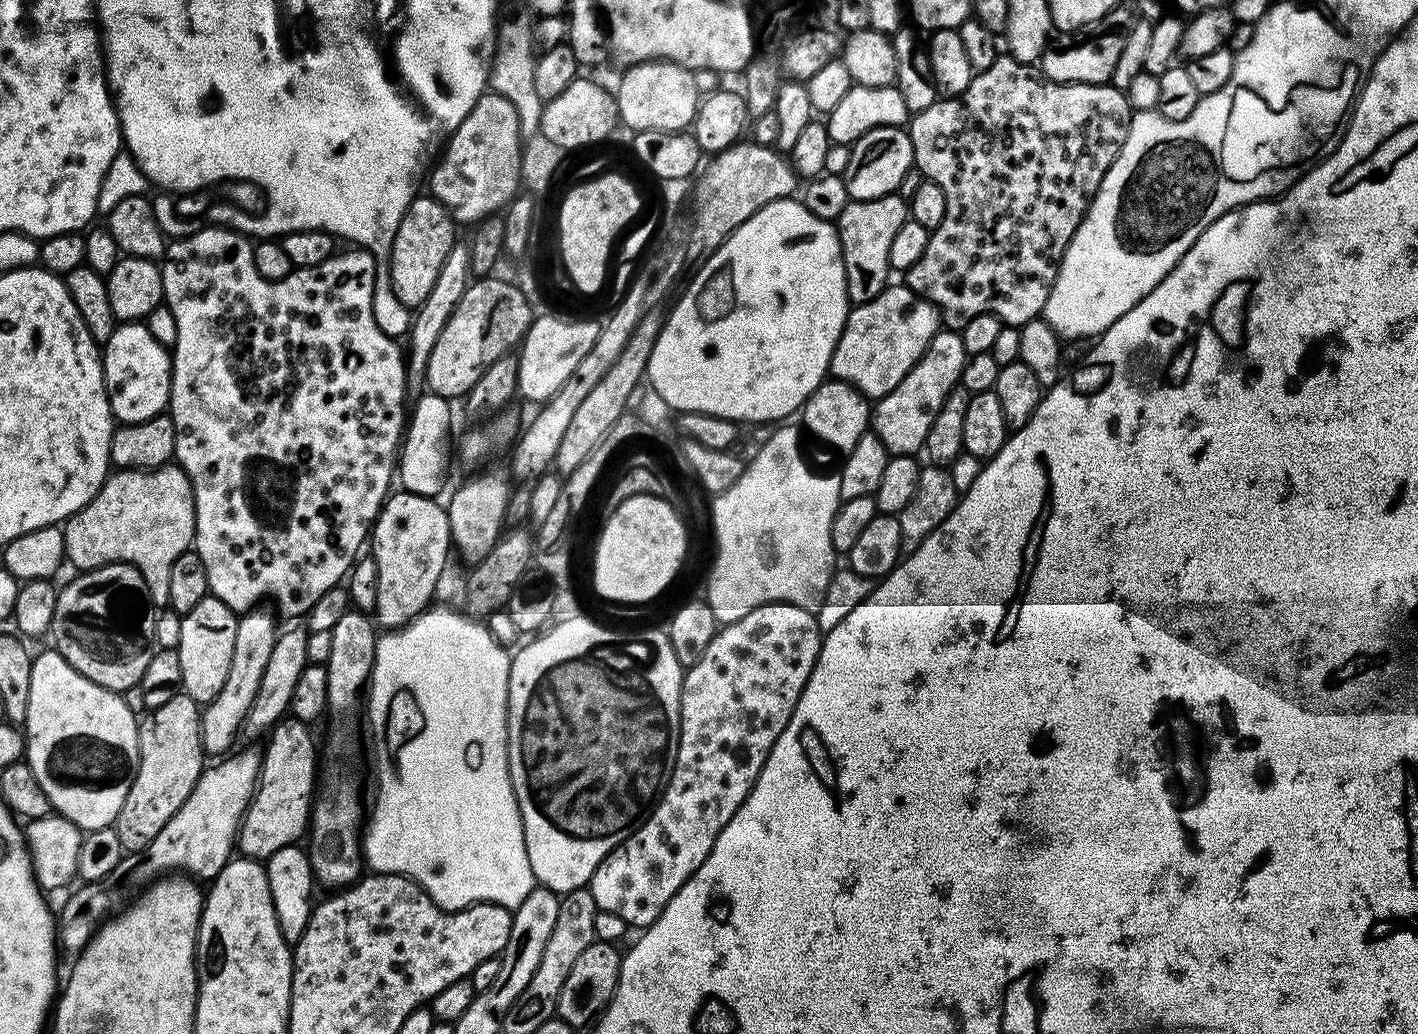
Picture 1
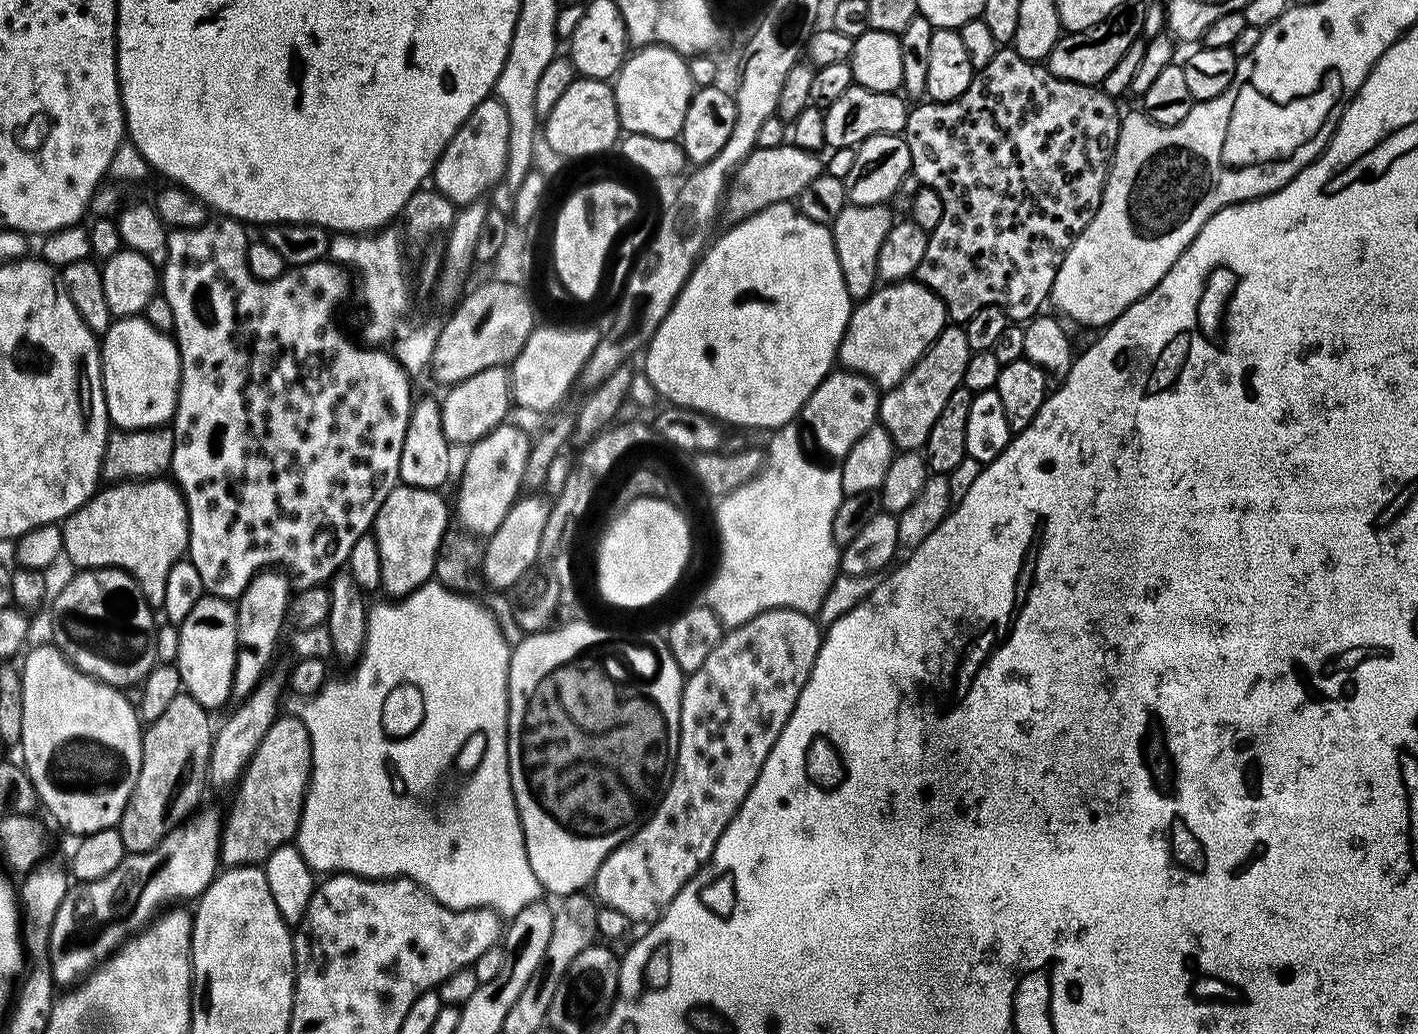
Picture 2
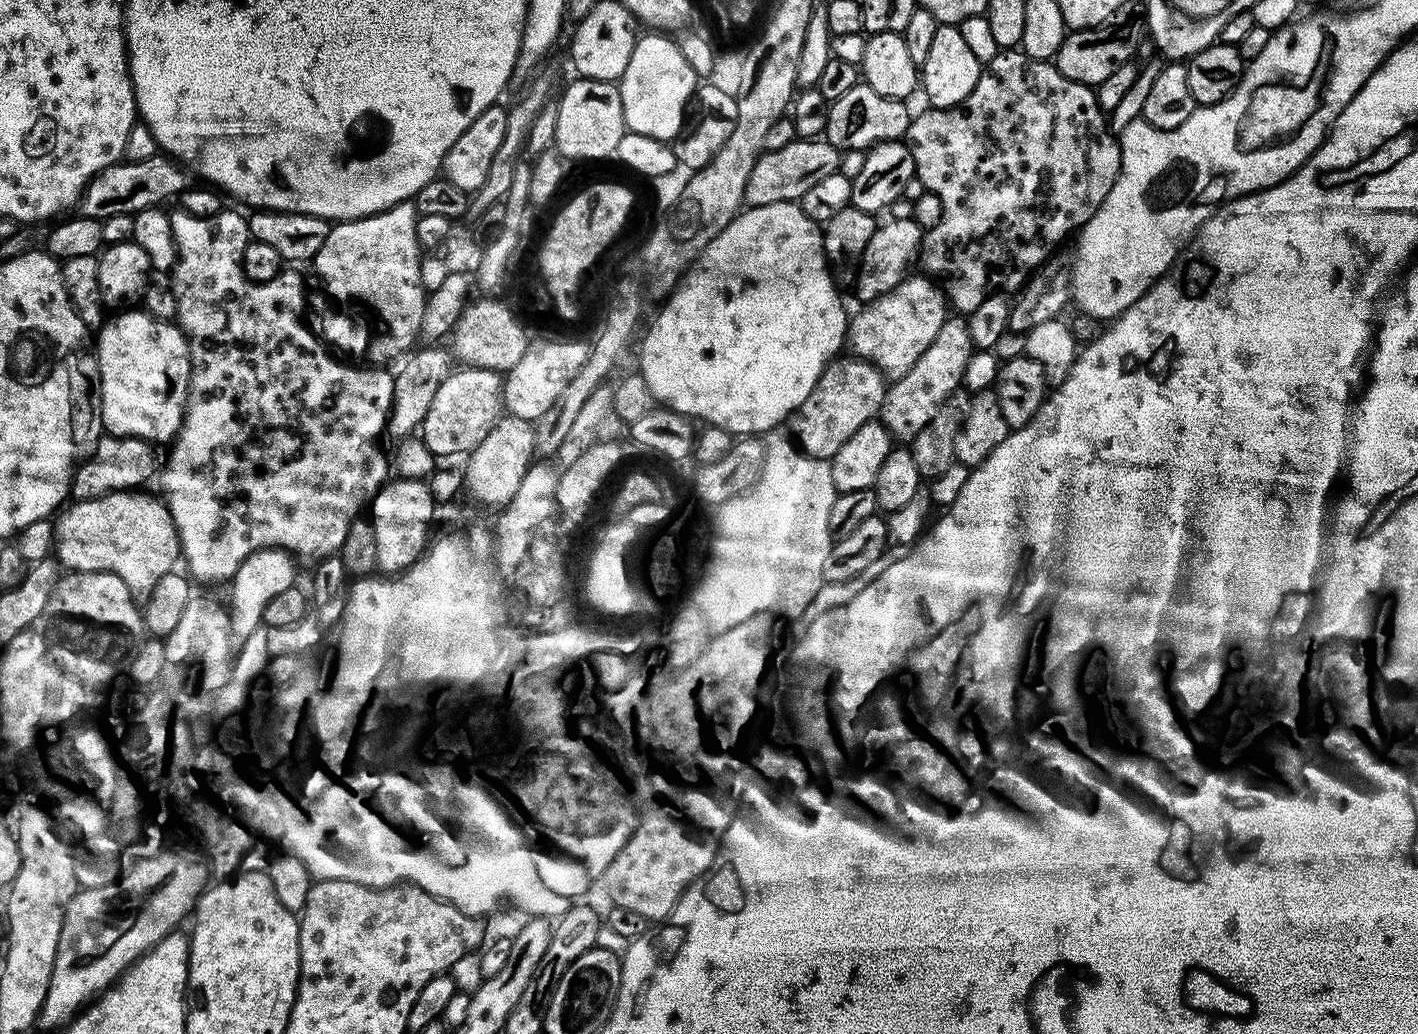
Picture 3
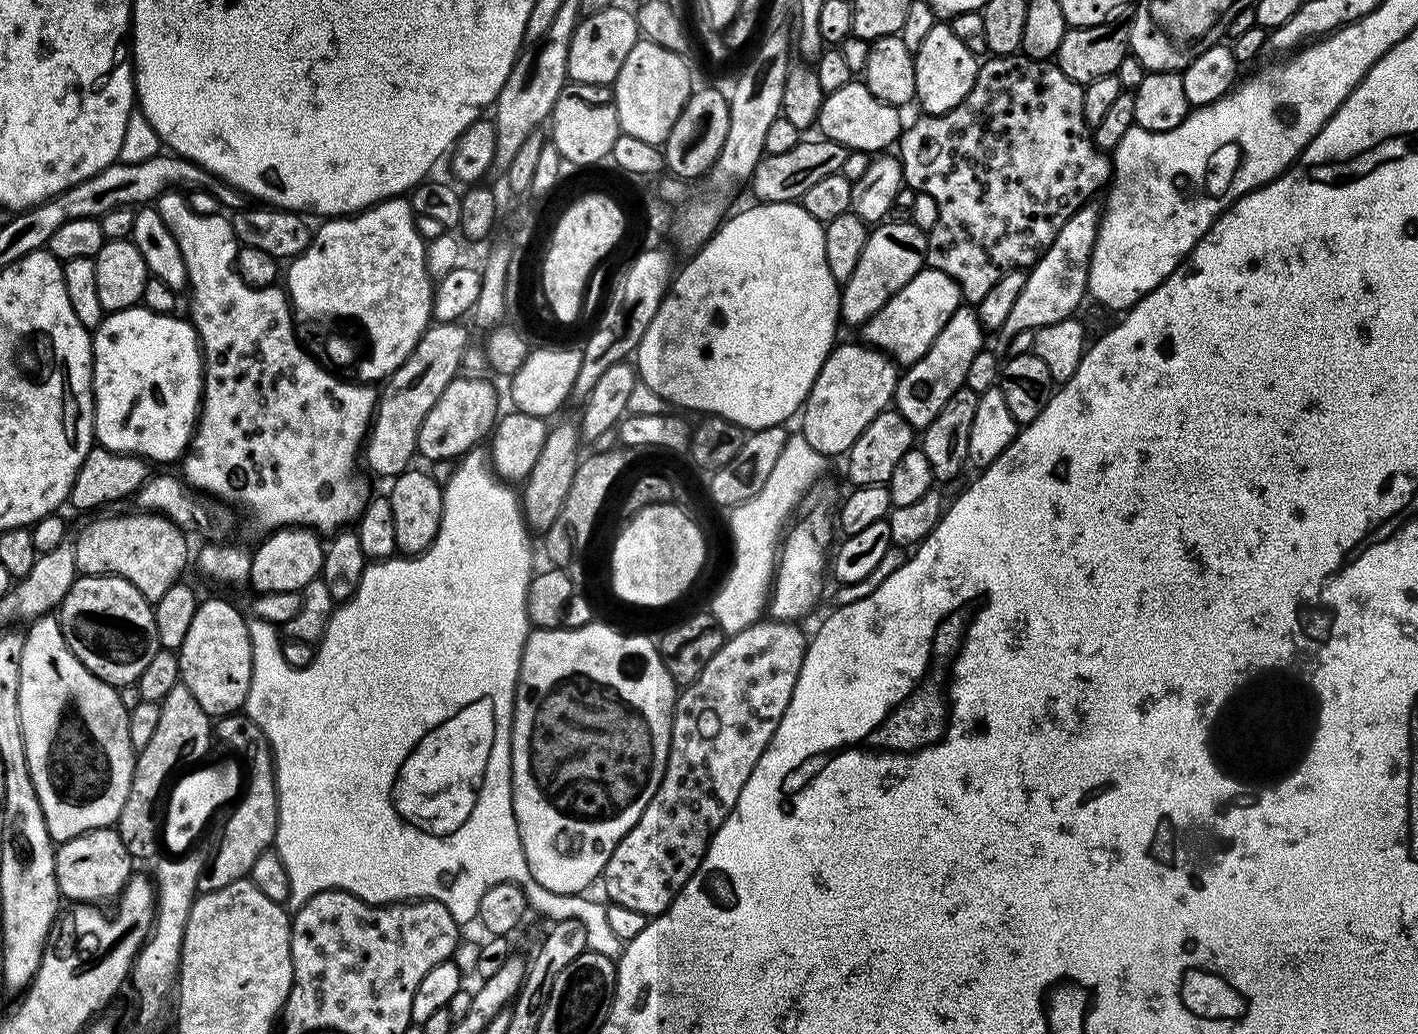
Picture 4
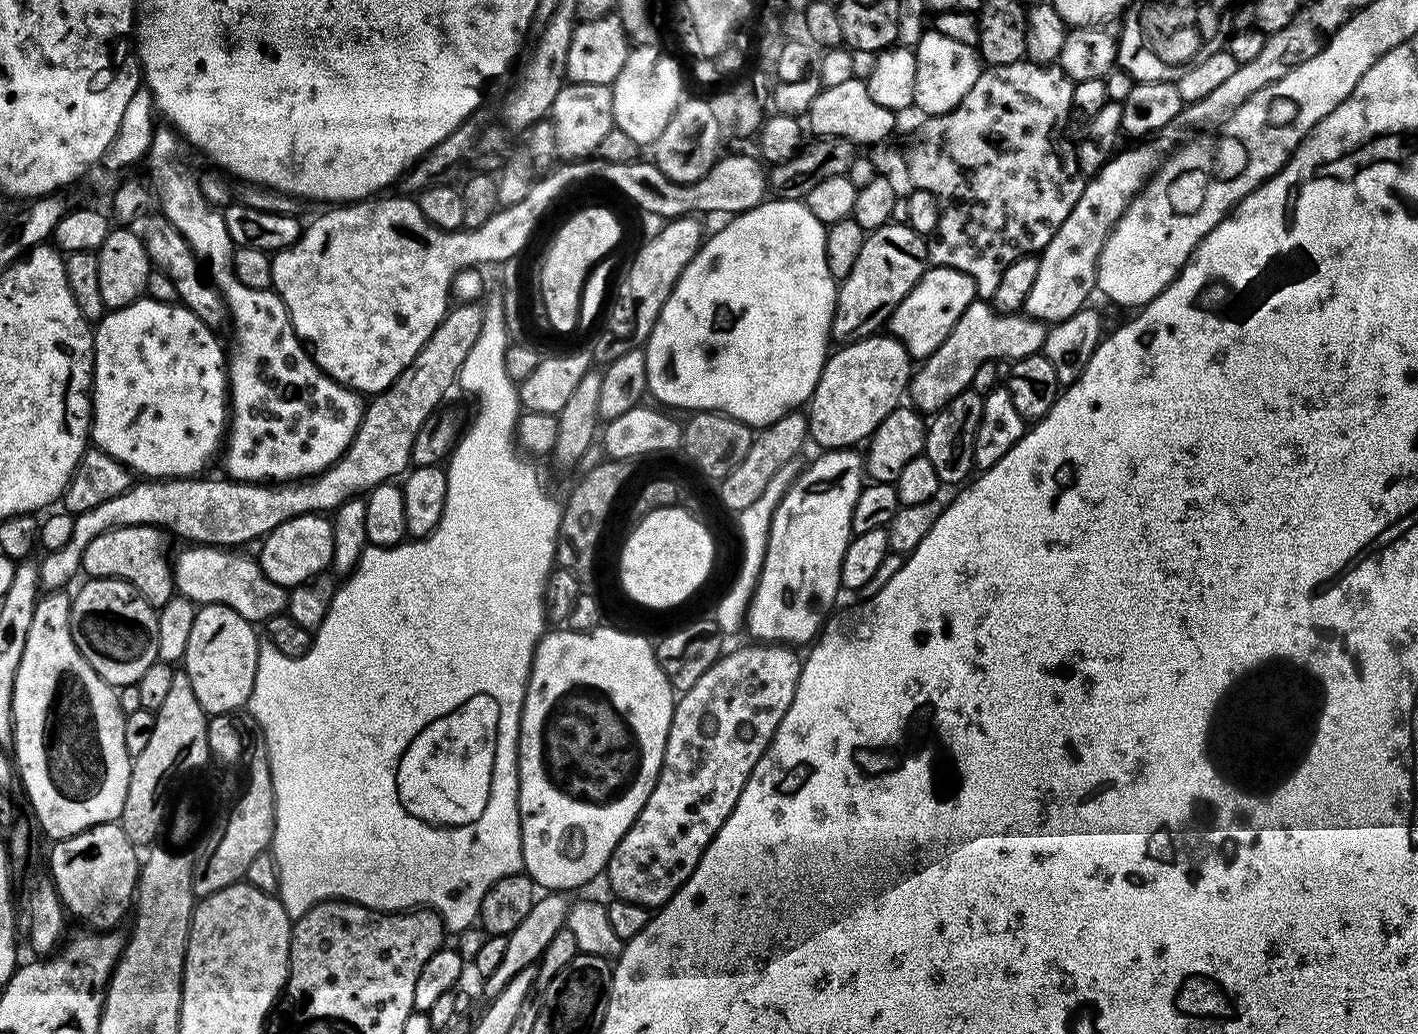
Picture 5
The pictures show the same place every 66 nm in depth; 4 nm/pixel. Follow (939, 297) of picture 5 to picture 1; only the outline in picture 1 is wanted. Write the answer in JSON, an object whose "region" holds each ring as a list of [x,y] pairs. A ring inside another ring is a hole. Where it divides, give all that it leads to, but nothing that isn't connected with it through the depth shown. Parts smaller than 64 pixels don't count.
{"region":[[[889,286],[882,294],[878,294],[878,298],[865,304],[857,304],[849,311],[834,354],[828,363],[828,371],[835,379],[854,386],[872,402],[890,394],[890,390],[894,390],[894,386],[898,386],[898,382],[902,382],[902,378],[910,374],[910,370],[920,361],[922,354],[942,328],[940,312],[929,300],[923,300],[907,286],[899,287]]]}

